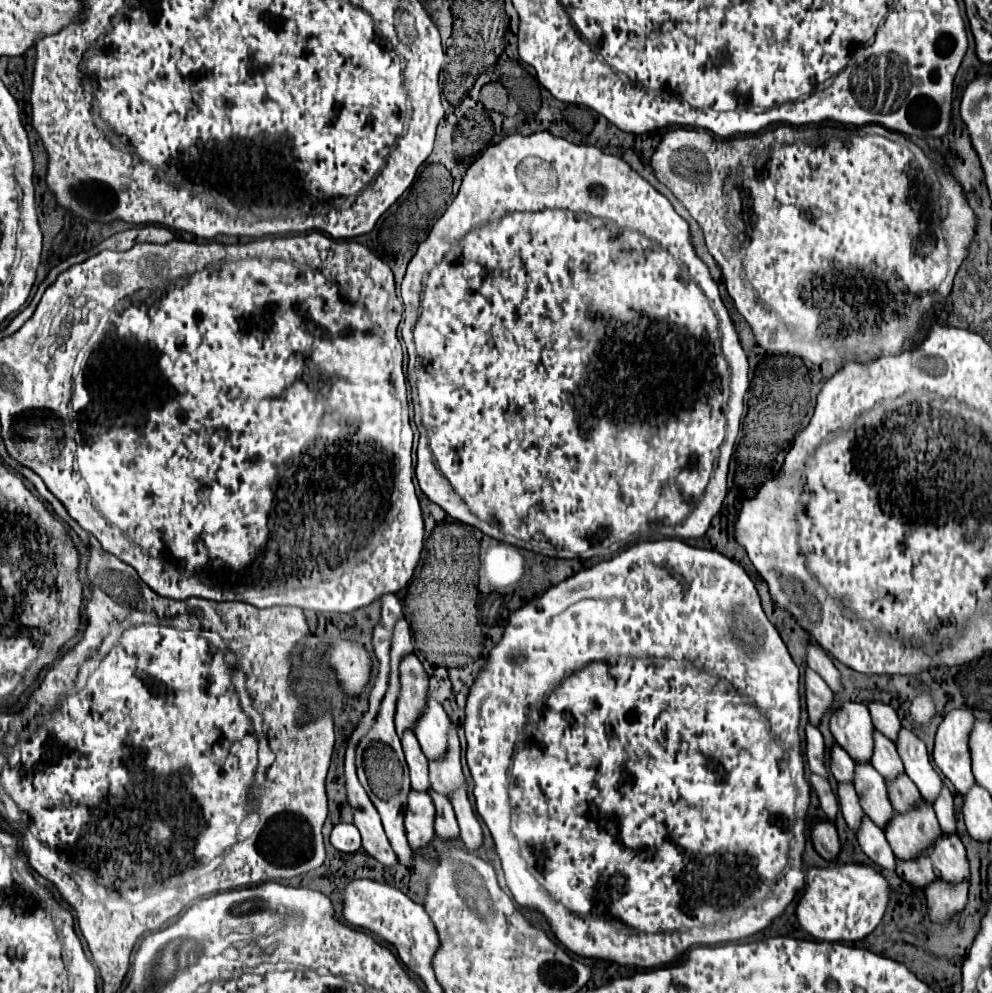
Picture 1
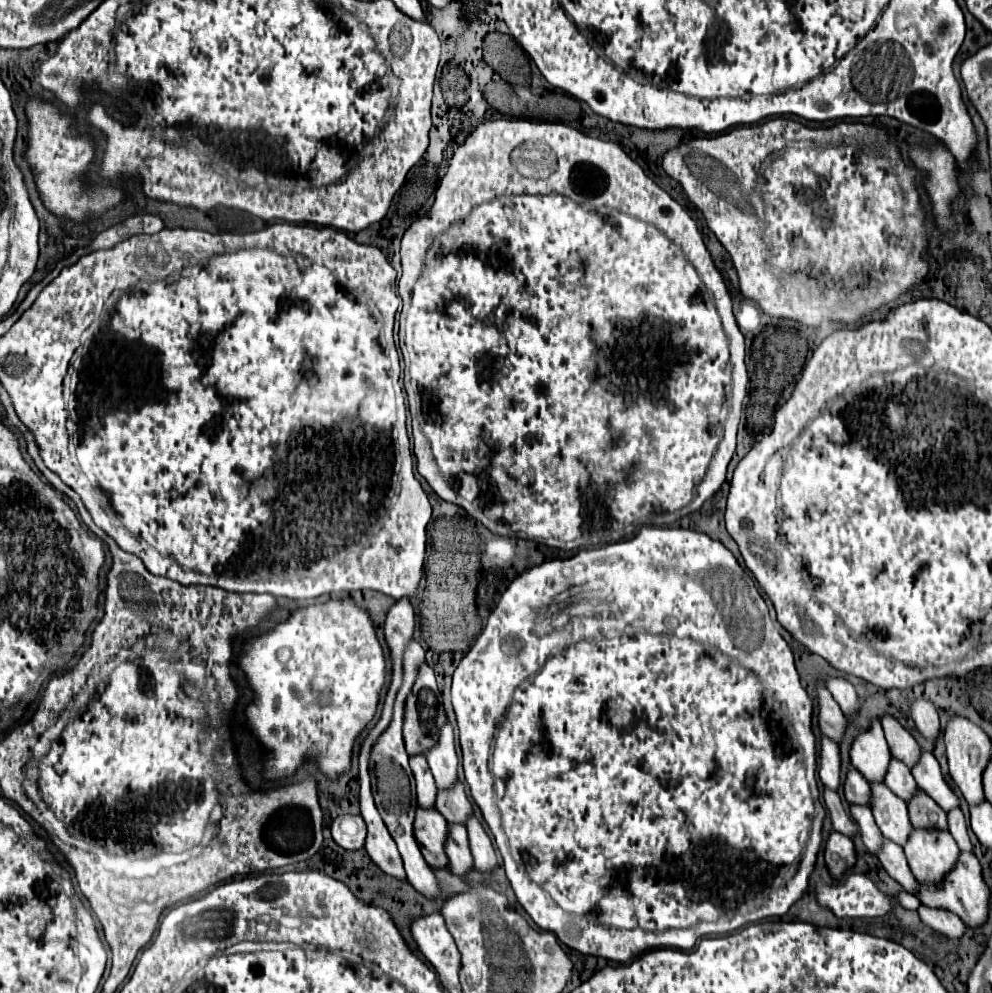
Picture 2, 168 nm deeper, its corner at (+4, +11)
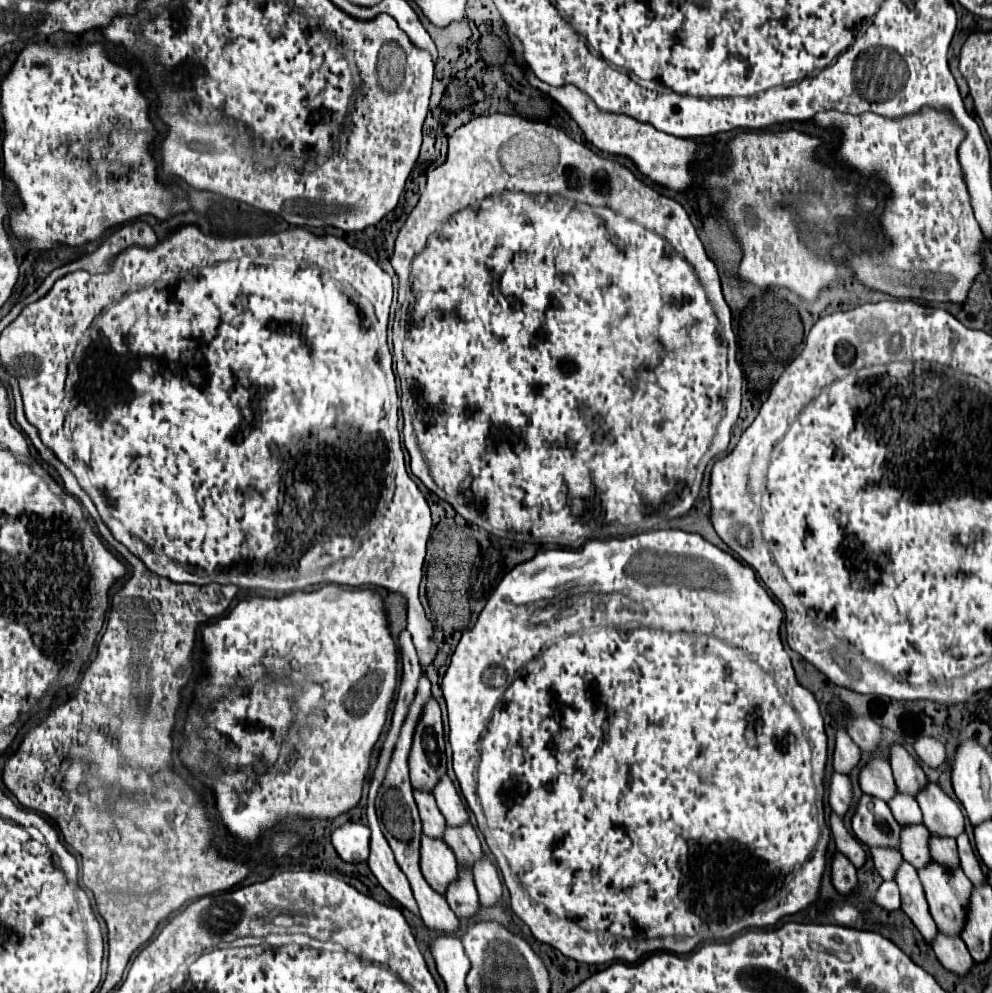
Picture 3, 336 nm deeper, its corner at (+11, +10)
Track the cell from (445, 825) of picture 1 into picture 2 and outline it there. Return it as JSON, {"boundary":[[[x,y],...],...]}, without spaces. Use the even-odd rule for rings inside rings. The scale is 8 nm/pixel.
{"boundary":[[[449,825],[449,839],[445,843],[445,853],[449,855],[449,871],[463,877],[473,871],[473,857],[469,849],[467,829],[463,825]]]}

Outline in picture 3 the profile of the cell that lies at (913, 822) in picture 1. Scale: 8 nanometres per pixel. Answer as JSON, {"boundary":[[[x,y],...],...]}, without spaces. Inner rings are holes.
{"boundary":[[[930,860],[924,868],[918,868],[918,878],[938,930],[944,930],[944,934],[960,934],[960,926],[964,926],[964,906],[968,906],[968,890],[972,890],[972,882],[964,876],[962,868],[948,868],[940,866],[936,860]]]}

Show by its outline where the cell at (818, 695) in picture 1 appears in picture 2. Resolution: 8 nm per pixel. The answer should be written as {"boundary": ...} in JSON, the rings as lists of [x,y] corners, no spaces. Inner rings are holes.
{"boundary":[[[817,687],[819,695],[819,727],[825,737],[831,737],[835,743],[843,741],[847,719],[837,705],[837,701],[831,697],[831,693],[825,687]]]}

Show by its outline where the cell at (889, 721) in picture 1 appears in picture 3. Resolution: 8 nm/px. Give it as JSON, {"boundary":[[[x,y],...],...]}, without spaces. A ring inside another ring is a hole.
{"boundary":[[[898,742],[890,746],[890,766],[898,790],[904,790],[914,796],[926,784],[924,770],[914,760],[914,756]]]}

